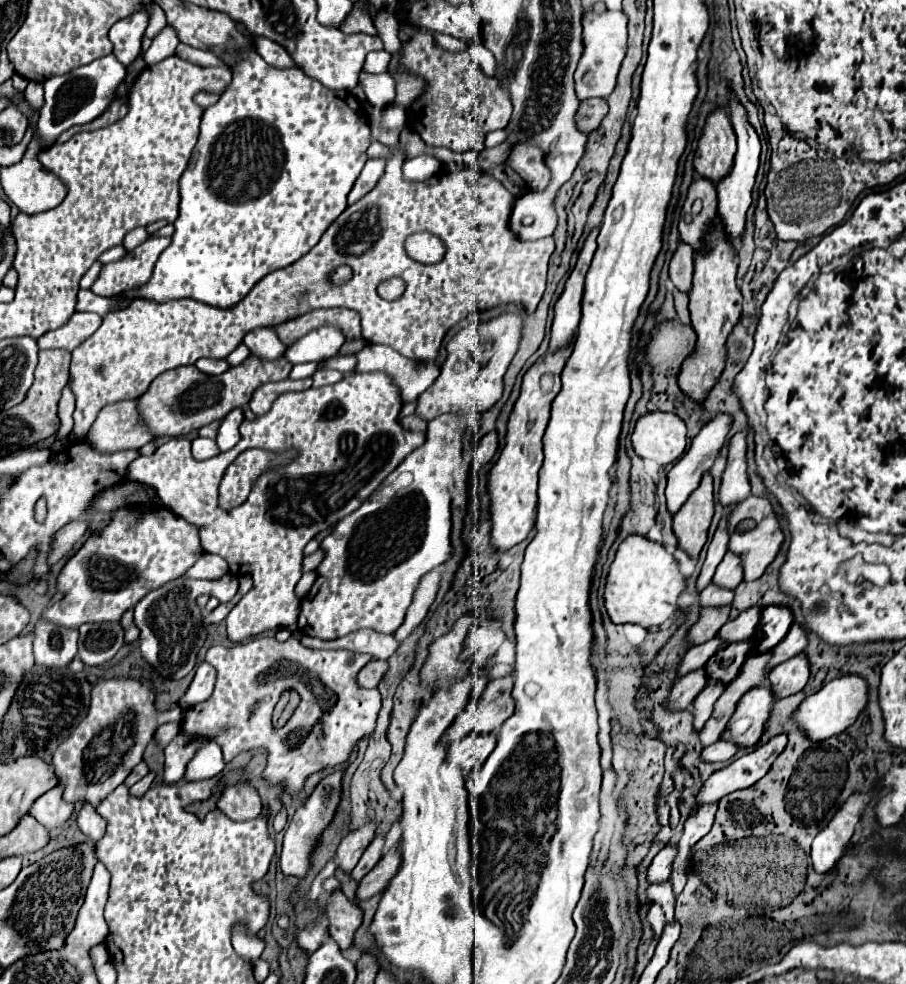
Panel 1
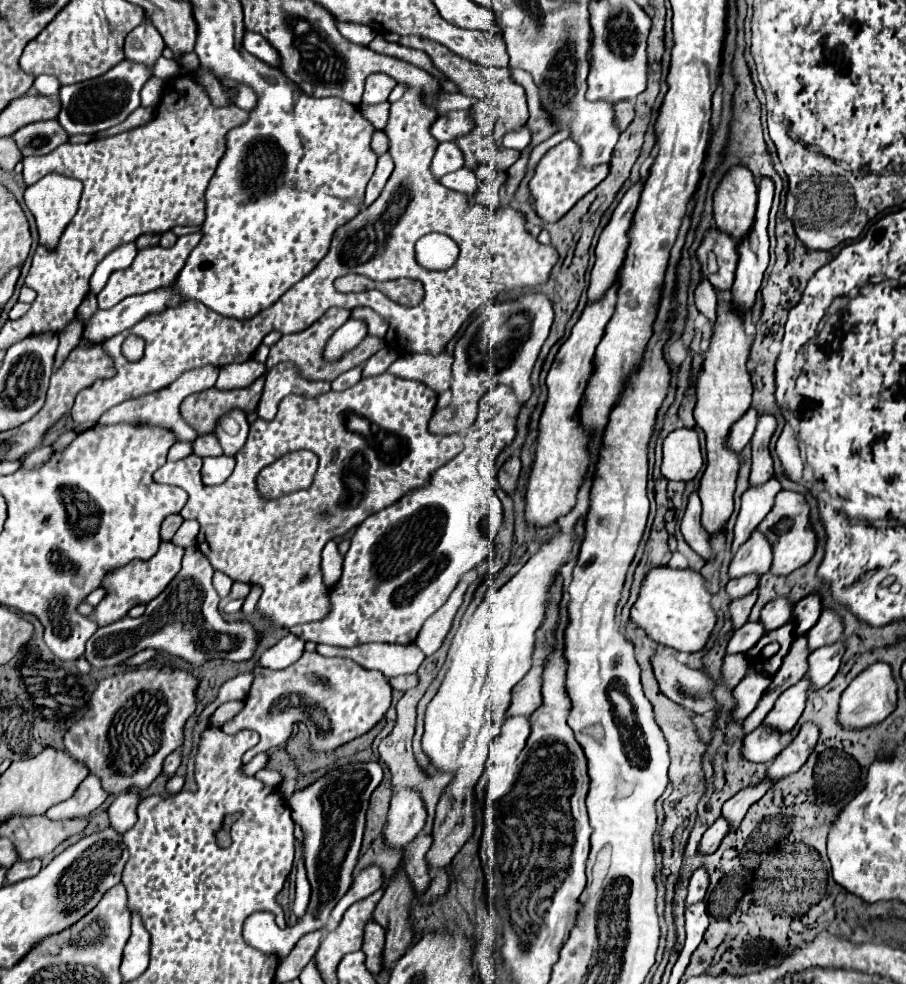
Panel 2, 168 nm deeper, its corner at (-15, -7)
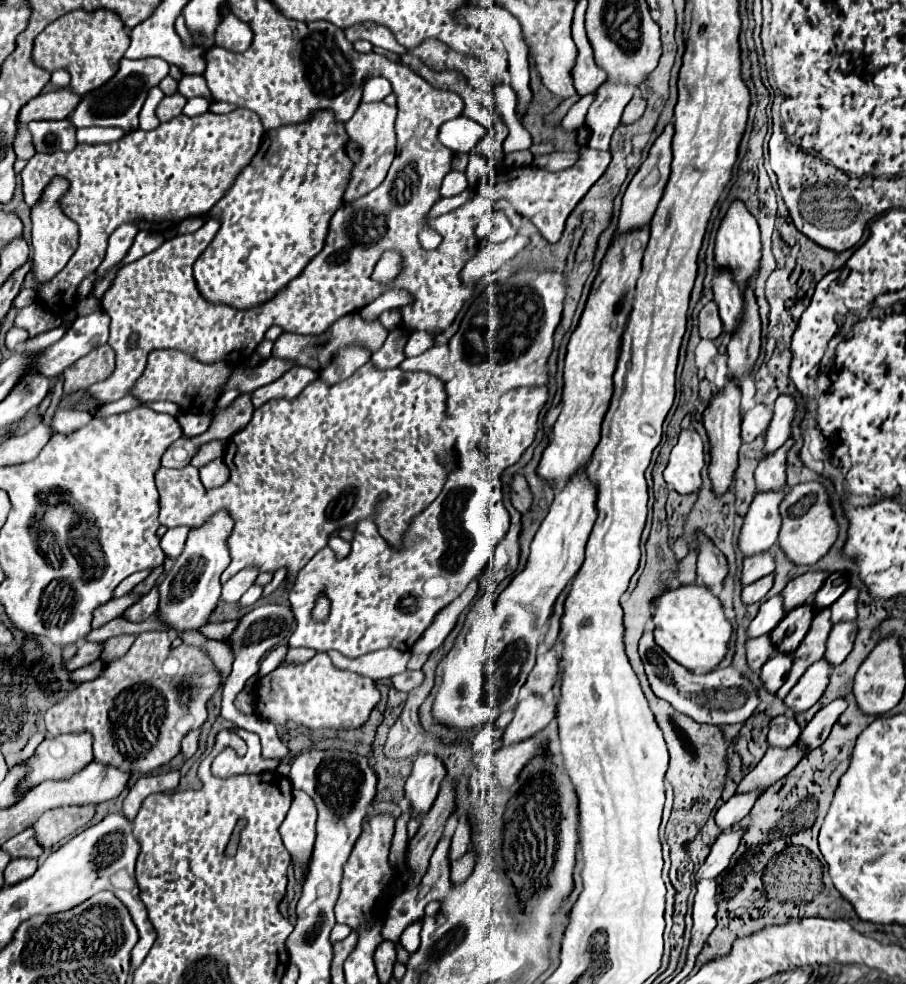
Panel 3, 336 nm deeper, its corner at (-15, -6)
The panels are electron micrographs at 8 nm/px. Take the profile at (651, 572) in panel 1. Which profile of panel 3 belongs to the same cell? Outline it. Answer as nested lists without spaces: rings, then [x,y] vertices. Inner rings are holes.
[[[682,585],[656,599],[654,639],[656,643],[690,673],[710,673],[726,657],[732,625],[724,617],[718,597],[704,585]]]

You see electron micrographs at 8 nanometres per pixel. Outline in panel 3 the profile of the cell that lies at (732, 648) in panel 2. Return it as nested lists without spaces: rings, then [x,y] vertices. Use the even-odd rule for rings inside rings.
[[[774,595],[774,597],[766,599],[766,601],[760,605],[758,615],[754,617],[754,621],[752,621],[750,627],[748,627],[748,637],[754,639],[754,637],[760,637],[760,635],[770,633],[770,631],[782,621],[784,615],[786,615],[786,611],[784,611],[782,595]]]

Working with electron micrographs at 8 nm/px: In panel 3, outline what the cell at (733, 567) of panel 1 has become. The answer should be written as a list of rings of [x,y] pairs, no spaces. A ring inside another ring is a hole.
[[[784,487],[780,491],[762,491],[754,497],[738,539],[738,545],[746,557],[768,551],[776,543],[780,531],[778,507],[788,491],[790,489]]]

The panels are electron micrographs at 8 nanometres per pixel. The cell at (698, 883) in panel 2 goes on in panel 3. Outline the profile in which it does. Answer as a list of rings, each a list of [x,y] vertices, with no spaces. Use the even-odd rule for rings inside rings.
[[[738,829],[738,831],[730,831],[730,835],[728,835],[728,833],[722,833],[722,835],[718,837],[718,841],[714,843],[708,859],[704,861],[704,865],[702,865],[702,867],[698,869],[698,873],[696,873],[696,879],[698,879],[698,881],[700,881],[700,879],[718,877],[722,871],[728,869],[730,859],[732,859],[732,855],[734,855],[736,849],[738,849],[744,831],[746,831],[746,829]]]

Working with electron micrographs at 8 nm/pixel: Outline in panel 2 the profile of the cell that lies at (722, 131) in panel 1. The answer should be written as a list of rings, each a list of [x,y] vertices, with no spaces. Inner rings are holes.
[[[742,164],[732,166],[714,190],[716,226],[736,240],[742,240],[754,224],[756,182]]]

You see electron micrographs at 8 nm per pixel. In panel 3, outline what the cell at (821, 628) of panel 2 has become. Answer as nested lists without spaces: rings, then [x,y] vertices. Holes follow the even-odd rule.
[[[850,587],[830,609],[832,609],[832,623],[854,621],[856,619],[856,601],[858,601],[858,587]]]

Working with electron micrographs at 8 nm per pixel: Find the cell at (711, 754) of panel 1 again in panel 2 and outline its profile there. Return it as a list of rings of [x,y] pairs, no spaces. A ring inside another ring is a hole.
[[[758,726],[752,734],[748,734],[744,738],[744,758],[746,760],[752,760],[752,762],[772,762],[780,750],[784,748],[784,742],[782,742],[782,734],[768,728],[768,726]]]

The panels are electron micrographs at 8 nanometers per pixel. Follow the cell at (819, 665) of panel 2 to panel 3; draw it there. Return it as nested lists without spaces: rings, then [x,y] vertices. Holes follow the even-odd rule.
[[[854,621],[852,623],[836,623],[832,627],[830,637],[828,637],[828,649],[824,655],[830,665],[840,665],[848,657],[848,653],[854,647],[856,633],[858,633],[858,627]]]

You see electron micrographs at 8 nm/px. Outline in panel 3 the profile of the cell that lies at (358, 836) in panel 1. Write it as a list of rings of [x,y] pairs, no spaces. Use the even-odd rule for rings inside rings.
[[[432,753],[416,757],[412,775],[406,781],[406,799],[412,807],[412,817],[430,811],[444,777],[446,777],[446,765],[442,763],[440,757]]]

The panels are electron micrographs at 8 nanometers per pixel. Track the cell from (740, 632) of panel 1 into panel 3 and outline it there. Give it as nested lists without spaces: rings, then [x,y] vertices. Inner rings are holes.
[[[808,571],[796,579],[792,579],[784,591],[782,591],[782,597],[784,597],[784,609],[786,611],[792,611],[794,607],[798,605],[804,605],[804,603],[812,603],[814,599],[814,593],[822,587],[824,579],[828,577],[830,573],[826,571]]]

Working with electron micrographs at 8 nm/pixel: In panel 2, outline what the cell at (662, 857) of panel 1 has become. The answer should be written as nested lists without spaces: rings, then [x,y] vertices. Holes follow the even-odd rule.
[[[720,816],[720,818],[704,832],[704,836],[702,836],[702,840],[700,840],[700,852],[698,852],[698,856],[708,856],[708,854],[716,852],[718,846],[720,846],[720,842],[722,842],[722,838],[726,836],[726,832],[728,832],[728,824],[726,824],[726,820]]]

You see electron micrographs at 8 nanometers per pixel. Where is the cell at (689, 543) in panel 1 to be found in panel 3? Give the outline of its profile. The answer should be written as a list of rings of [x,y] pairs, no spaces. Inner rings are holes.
[[[728,381],[726,389],[718,395],[712,397],[710,407],[704,411],[704,427],[708,431],[710,437],[710,445],[712,445],[712,461],[710,461],[710,479],[714,485],[716,495],[722,495],[728,491],[730,483],[732,483],[732,475],[738,467],[738,449],[742,445],[740,441],[740,389],[736,383]]]

